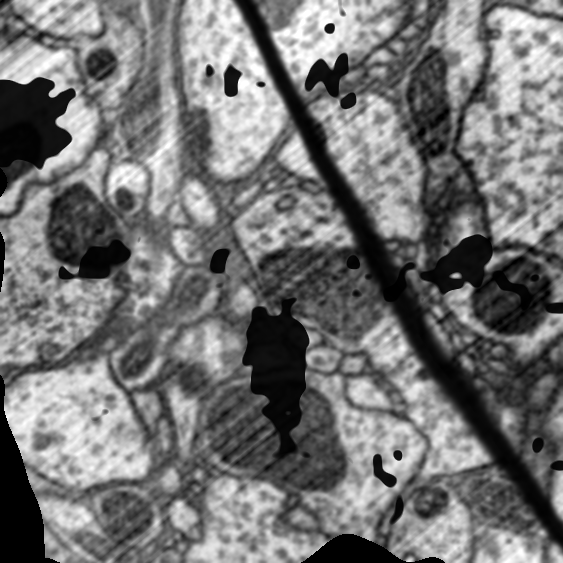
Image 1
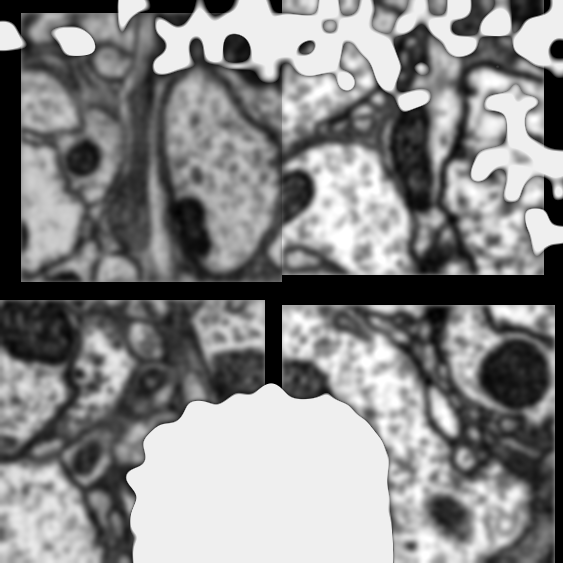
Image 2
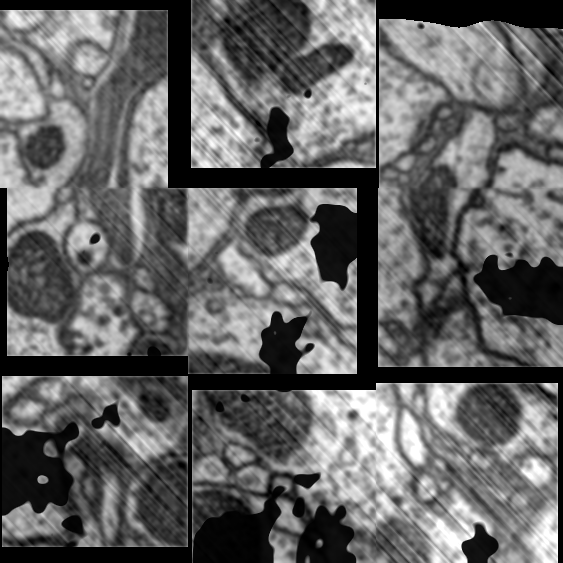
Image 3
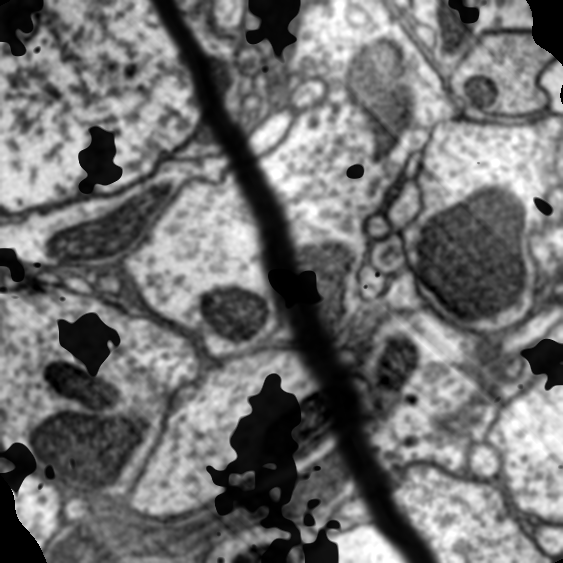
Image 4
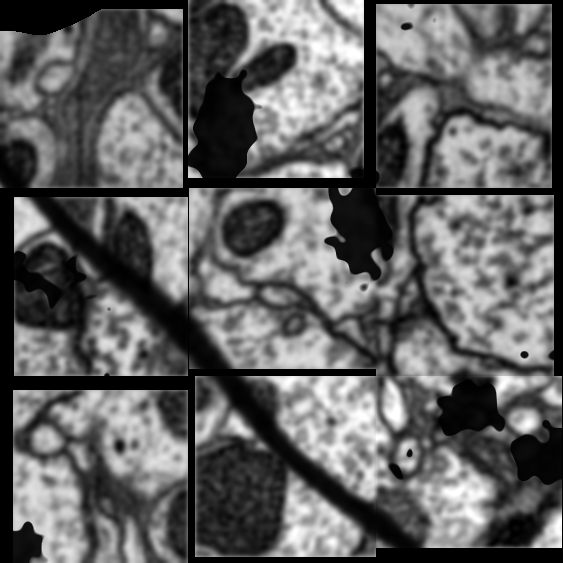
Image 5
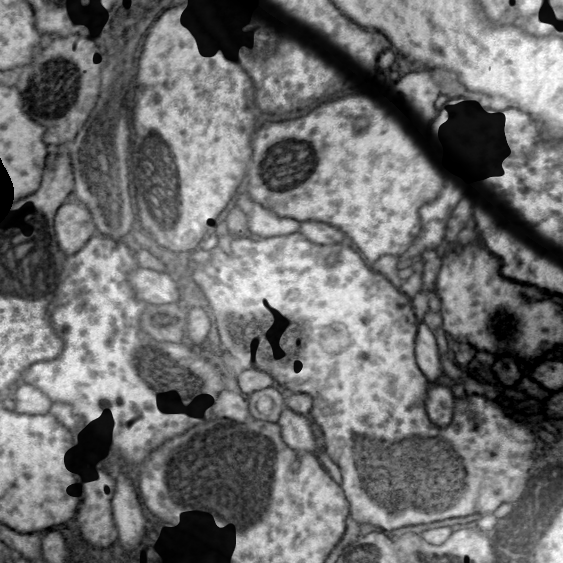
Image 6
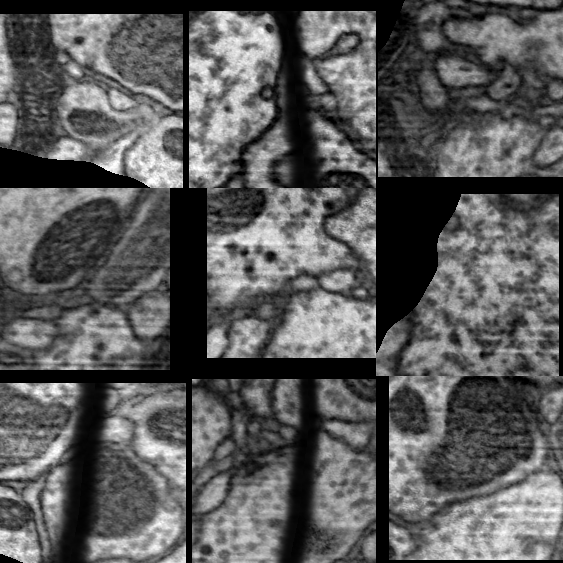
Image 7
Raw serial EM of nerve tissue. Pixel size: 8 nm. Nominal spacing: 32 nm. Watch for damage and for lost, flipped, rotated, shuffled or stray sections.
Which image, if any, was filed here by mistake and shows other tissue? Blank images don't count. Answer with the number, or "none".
none

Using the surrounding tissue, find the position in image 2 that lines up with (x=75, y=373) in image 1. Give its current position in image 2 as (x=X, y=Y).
(x=27, y=467)

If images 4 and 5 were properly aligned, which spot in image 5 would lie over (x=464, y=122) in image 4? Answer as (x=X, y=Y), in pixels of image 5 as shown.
(x=357, y=544)

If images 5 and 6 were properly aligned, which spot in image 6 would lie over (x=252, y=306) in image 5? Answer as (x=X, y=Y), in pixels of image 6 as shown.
(x=292, y=240)

